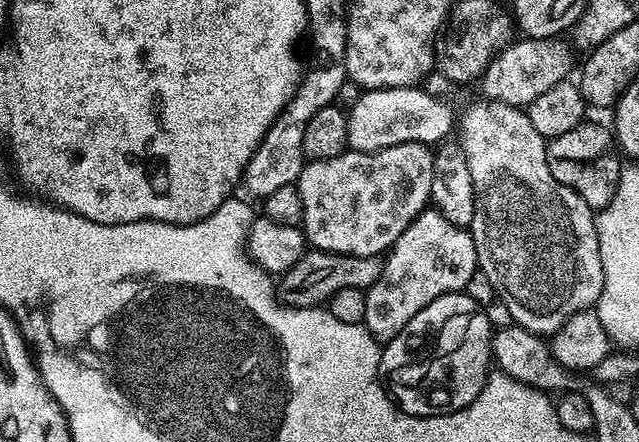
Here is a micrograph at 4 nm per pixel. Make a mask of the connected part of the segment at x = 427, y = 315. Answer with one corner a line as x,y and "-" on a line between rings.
467,292
430,300
430,304
426,304
426,308
422,308
422,312
418,312
418,316
414,316
414,320
402,328
402,332
383,343
380,372
388,393
401,410
417,414
419,418
431,418
434,414
449,414
452,410
466,408
482,392
493,365
493,333
494,327
488,319
487,309
477,304

